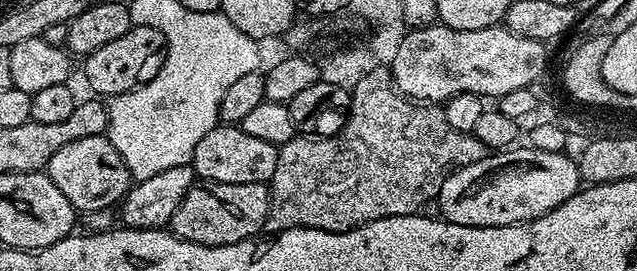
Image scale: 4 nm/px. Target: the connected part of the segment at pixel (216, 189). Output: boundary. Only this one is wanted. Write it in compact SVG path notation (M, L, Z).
M207 181L195 183L180 199L180 207L172 215L168 226L169 232L176 234L180 239L197 245L231 245L257 238L265 230L266 220L270 218L270 190L260 183L220 183Z

